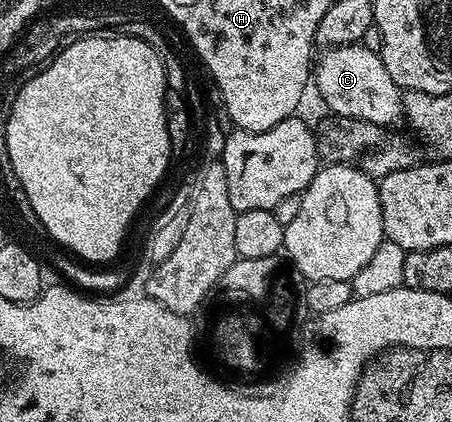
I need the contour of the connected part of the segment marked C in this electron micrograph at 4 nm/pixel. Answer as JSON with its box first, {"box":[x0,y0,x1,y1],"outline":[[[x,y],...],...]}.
{"box":[313,42,404,126],"outline":[[[361,42],[358,44],[346,44],[345,46],[341,46],[340,48],[328,48],[326,51],[322,53],[323,57],[318,57],[317,63],[313,68],[313,88],[319,91],[319,96],[324,100],[325,103],[328,104],[332,109],[330,110],[334,115],[337,116],[348,116],[349,118],[353,118],[354,120],[364,120],[365,122],[373,122],[374,124],[381,124],[384,126],[395,126],[395,123],[398,120],[401,120],[401,117],[404,115],[403,110],[403,92],[397,87],[397,85],[393,82],[393,78],[389,74],[389,70],[385,70],[385,62],[381,59],[378,52],[374,52],[373,50],[369,50],[363,45]]]}

